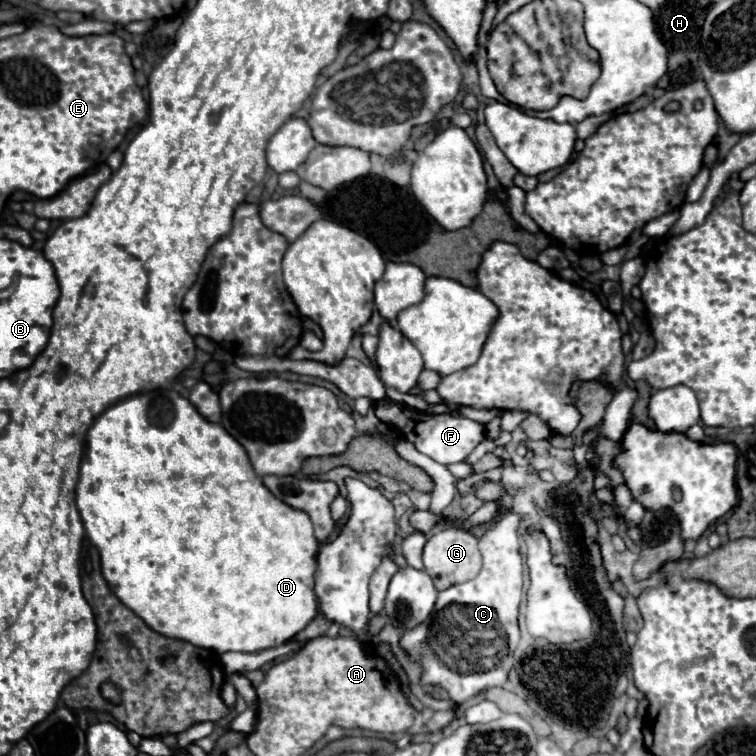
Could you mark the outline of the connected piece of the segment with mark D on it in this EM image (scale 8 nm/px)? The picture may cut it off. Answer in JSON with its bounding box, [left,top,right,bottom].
[76,390,318,654]

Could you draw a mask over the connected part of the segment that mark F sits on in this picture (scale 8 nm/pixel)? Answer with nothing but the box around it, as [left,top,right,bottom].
[374,402,486,464]

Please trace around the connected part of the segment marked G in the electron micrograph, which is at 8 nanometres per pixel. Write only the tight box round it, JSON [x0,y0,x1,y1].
[424,528,480,590]

